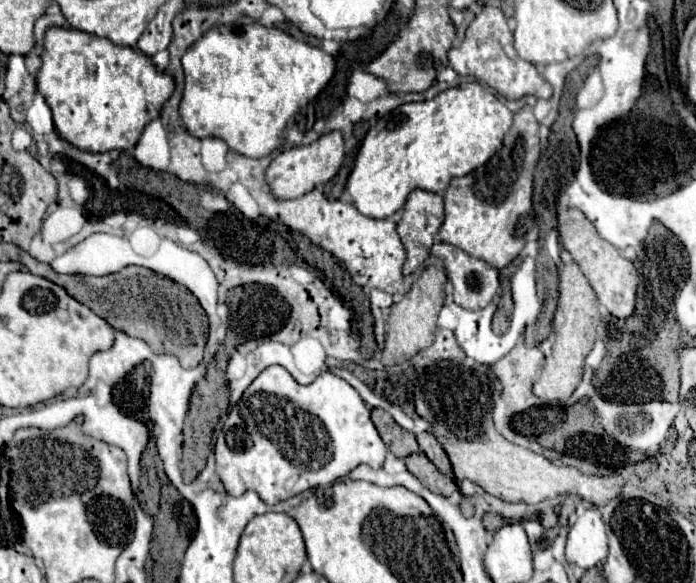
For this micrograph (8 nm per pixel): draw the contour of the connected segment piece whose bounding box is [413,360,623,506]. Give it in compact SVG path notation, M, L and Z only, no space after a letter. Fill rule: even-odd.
M441 360L427 366L413 386L415 410L433 426L433 434L447 452L457 480L469 478L477 482L485 492L505 502L525 502L537 504L551 500L559 494L575 494L603 506L613 500L623 486L621 476L587 476L577 468L553 464L551 460L531 452L529 448L515 446L495 432L491 420L491 388L489 380L473 370L461 366L459 384L459 364L451 360Z

